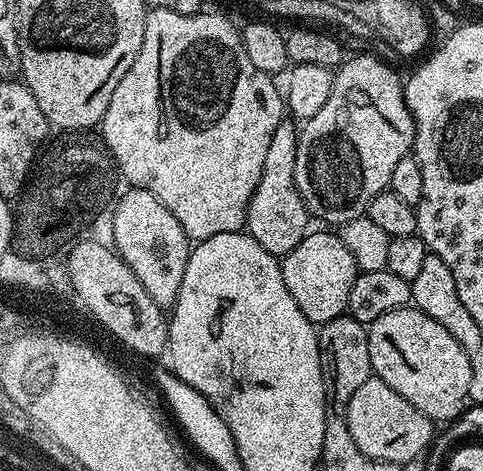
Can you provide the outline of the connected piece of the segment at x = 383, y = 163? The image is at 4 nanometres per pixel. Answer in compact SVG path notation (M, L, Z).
M351 55L338 69L334 70L333 91L329 91L329 99L325 99L325 107L321 107L321 111L317 111L317 115L313 115L309 120L302 122L301 128L298 130L299 142L297 143L297 163L295 164L295 186L305 203L308 214L312 218L324 217L331 224L328 226L342 227L351 220L364 216L369 203L373 203L373 199L377 199L377 195L390 186L393 167L401 158L412 152L415 144L415 120L409 111L407 101L403 98L403 87L404 82L401 77L399 81L398 75L385 62L378 61L375 57L355 57L355 55Z

